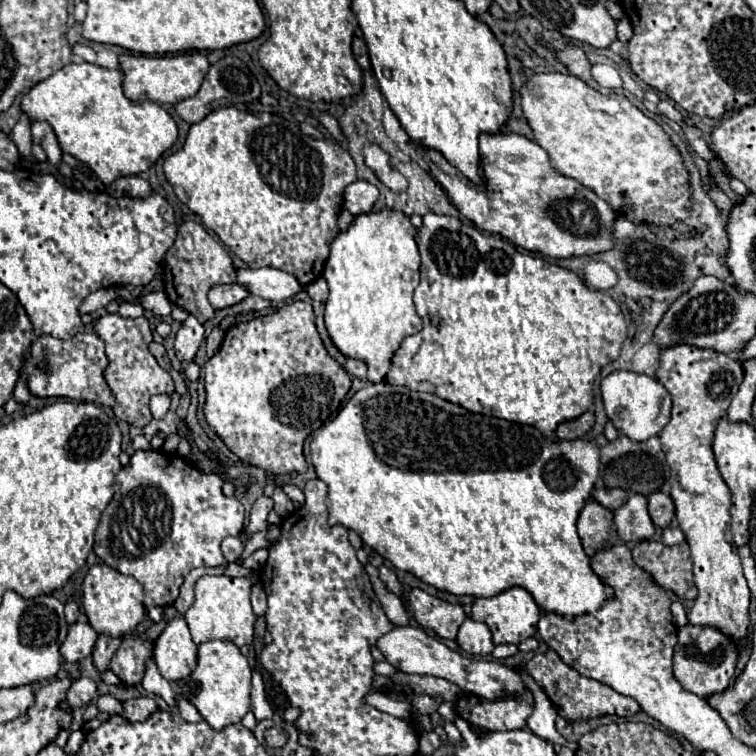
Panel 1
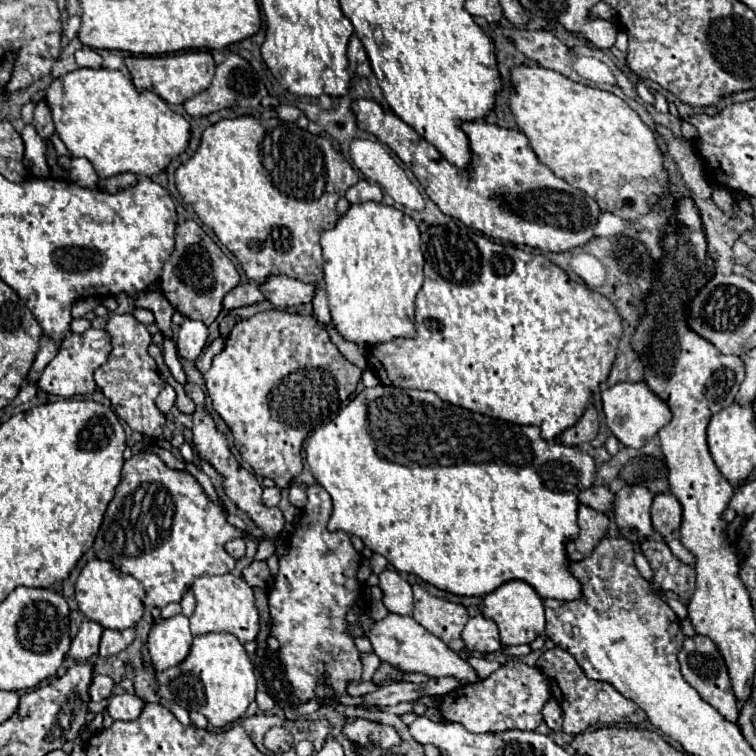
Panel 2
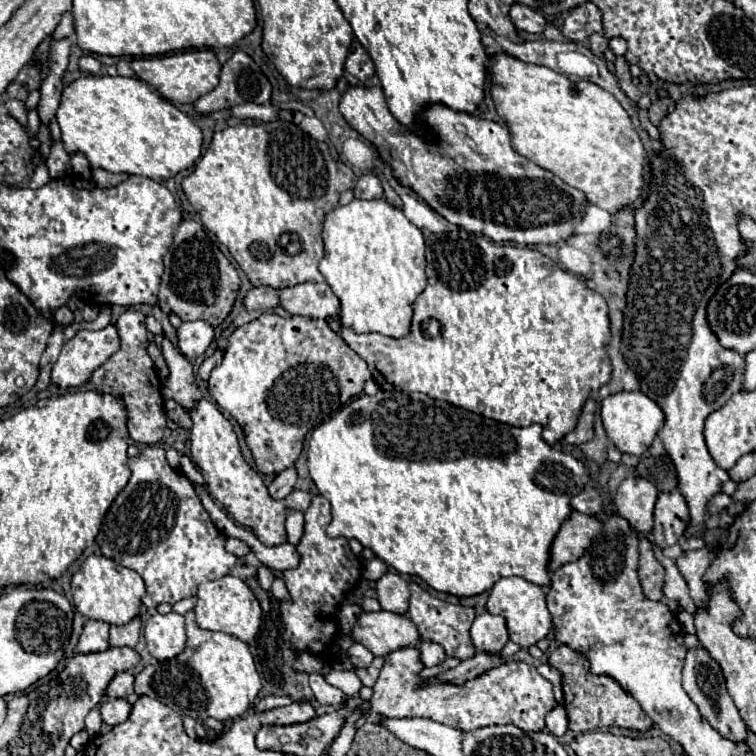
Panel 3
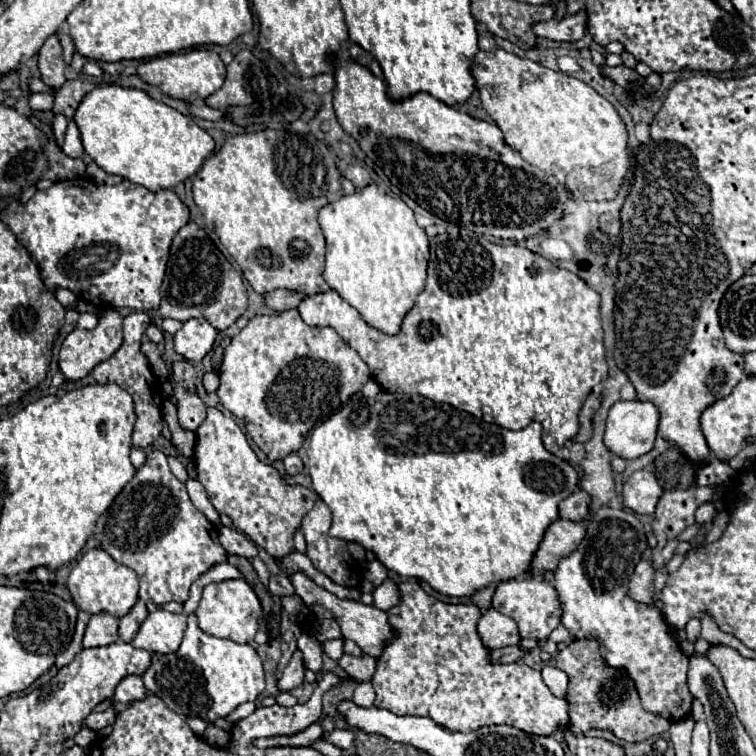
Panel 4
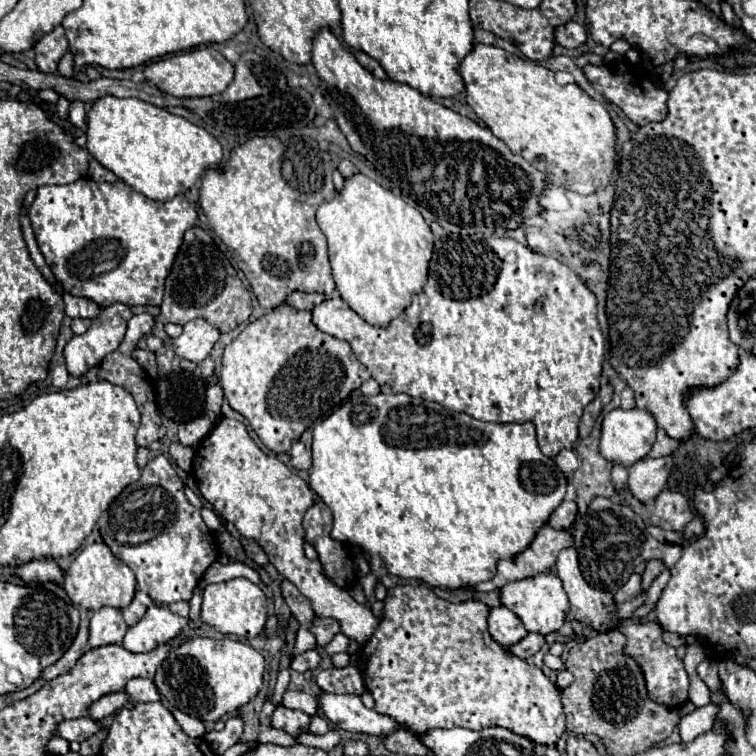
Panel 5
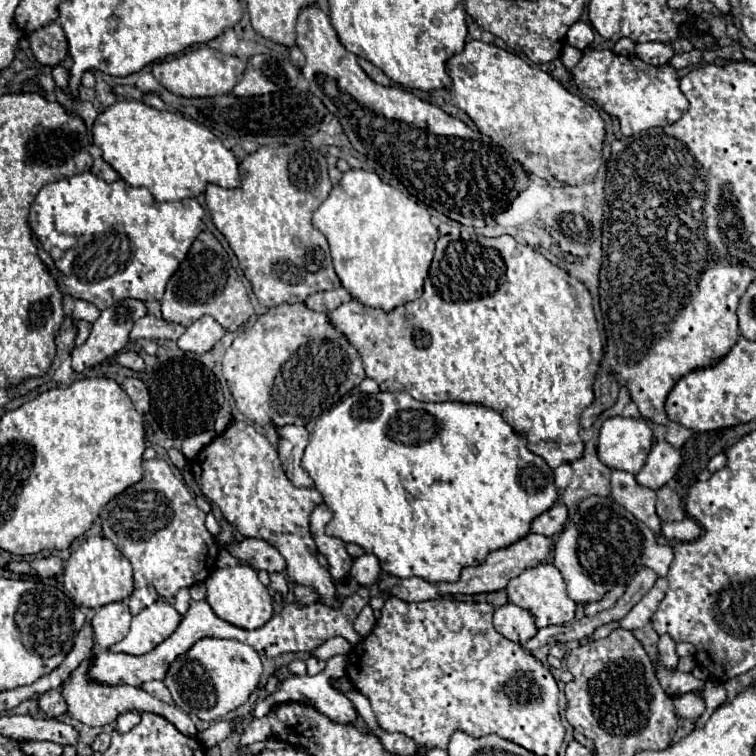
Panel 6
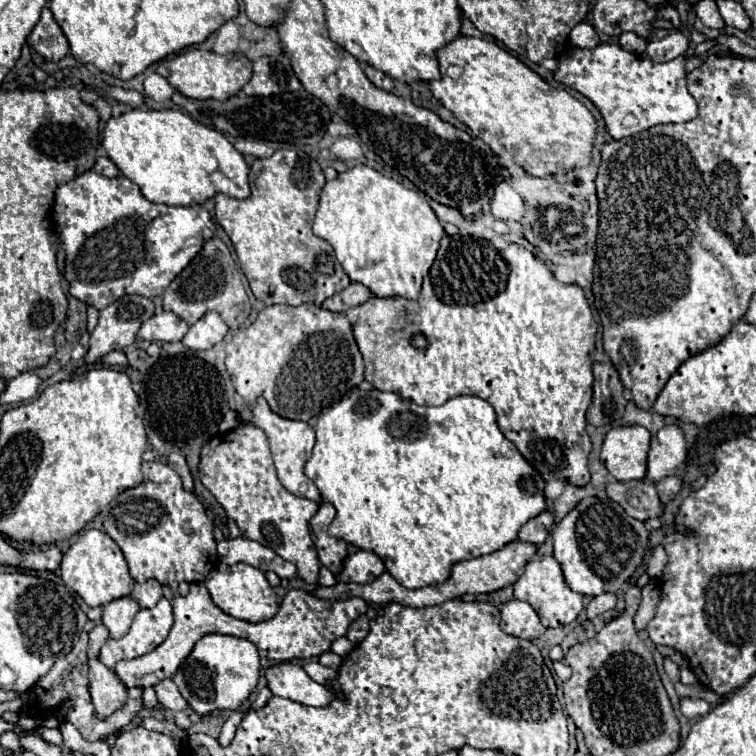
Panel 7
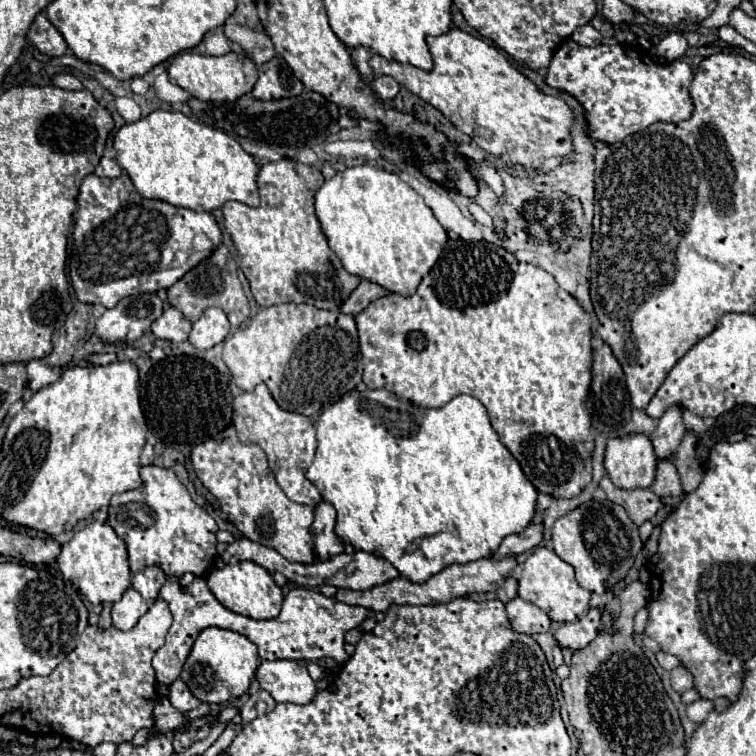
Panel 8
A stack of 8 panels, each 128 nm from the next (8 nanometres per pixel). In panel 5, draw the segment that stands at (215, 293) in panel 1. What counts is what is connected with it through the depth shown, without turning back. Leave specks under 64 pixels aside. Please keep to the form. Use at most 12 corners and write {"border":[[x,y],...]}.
{"border":[[292,292],[284,304],[296,310],[312,310],[316,302],[322,302],[322,294]]}

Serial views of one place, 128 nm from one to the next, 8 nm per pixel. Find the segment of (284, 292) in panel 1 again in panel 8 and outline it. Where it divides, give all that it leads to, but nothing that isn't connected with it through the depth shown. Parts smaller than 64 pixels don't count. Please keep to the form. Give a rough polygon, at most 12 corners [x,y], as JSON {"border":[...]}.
{"border":[[448,240],[356,314],[364,384],[478,398],[538,492],[592,482],[590,314]]}

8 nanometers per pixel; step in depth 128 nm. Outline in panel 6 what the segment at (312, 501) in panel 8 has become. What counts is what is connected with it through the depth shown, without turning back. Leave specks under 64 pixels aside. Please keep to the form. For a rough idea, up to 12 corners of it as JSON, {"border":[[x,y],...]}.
{"border":[[304,426],[278,428],[278,456],[294,486],[312,488],[302,468]]}

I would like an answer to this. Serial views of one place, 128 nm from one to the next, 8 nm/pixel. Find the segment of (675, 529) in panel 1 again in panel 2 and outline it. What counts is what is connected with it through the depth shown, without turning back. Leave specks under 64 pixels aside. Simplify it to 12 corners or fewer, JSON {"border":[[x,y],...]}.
{"border":[[678,538],[668,542],[668,548],[684,562],[694,564],[692,554]]}

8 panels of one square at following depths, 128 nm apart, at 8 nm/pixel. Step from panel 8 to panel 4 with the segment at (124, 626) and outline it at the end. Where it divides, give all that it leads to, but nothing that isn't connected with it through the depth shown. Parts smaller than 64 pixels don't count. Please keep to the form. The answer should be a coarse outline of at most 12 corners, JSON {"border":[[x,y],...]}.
{"border":[[94,614],[86,626],[84,648],[118,642],[118,620]]}

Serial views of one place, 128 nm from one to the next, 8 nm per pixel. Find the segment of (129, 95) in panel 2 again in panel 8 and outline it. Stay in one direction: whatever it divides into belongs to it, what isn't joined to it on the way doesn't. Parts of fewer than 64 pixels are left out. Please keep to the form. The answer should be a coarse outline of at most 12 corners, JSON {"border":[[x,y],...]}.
{"border":[[182,112],[124,124],[112,148],[140,196],[258,206],[242,146]]}

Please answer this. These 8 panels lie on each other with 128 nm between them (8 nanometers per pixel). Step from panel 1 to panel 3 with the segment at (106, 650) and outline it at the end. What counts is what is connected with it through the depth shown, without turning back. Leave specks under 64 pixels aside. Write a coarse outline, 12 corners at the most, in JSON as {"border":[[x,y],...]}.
{"border":[[140,618],[110,626],[110,648],[134,648],[140,638]]}

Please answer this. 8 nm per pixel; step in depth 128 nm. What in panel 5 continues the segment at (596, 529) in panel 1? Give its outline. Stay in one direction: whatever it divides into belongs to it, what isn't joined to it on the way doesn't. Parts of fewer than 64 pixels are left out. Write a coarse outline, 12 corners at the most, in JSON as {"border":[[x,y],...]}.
{"border":[[544,526],[528,550],[500,560],[496,576],[478,584],[490,592],[532,578],[570,548],[570,532]]}

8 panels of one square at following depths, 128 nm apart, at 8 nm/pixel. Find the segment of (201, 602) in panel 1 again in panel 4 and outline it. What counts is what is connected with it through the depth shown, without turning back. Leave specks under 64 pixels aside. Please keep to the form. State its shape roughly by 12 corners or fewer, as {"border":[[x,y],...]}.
{"border":[[244,578],[204,586],[198,626],[252,642],[262,606]]}

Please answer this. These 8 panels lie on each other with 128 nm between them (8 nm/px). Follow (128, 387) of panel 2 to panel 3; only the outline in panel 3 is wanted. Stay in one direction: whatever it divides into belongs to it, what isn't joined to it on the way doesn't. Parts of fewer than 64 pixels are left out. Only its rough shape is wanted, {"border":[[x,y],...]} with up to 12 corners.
{"border":[[144,314],[116,320],[120,350],[90,378],[126,406],[132,440],[158,444],[166,430],[160,380]]}

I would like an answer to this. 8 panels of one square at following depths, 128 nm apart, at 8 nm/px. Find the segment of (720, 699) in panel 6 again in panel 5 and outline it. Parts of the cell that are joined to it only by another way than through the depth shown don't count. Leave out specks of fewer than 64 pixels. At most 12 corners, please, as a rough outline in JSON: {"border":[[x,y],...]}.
{"border":[[716,706],[684,714],[678,722],[682,742],[712,730]]}

